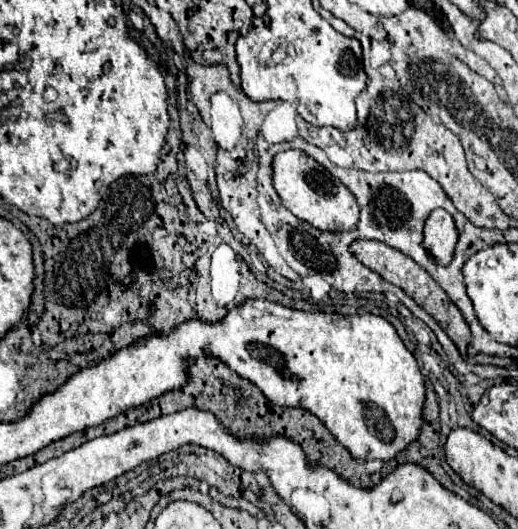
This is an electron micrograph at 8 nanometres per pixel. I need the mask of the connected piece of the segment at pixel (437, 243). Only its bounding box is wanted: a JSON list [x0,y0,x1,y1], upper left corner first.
[424,208,458,266]

